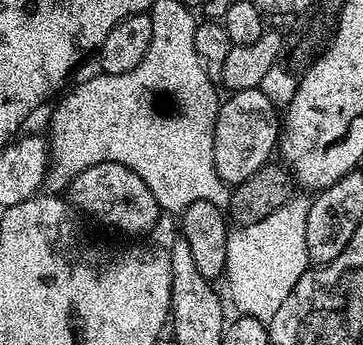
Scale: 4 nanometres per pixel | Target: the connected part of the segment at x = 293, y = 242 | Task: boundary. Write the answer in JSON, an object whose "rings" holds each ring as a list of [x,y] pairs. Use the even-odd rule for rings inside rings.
{"rings":[[[293,196],[288,205],[278,208],[258,224],[236,226],[226,244],[226,283],[232,306],[237,315],[245,314],[265,324],[272,321],[274,312],[282,308],[286,296],[294,292],[294,284],[310,268],[306,252],[306,216],[309,199]]]}

